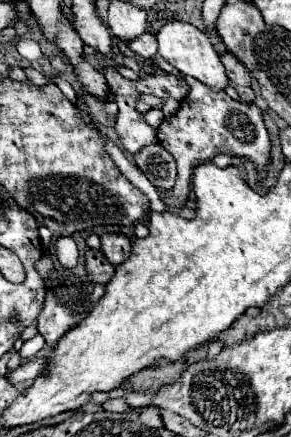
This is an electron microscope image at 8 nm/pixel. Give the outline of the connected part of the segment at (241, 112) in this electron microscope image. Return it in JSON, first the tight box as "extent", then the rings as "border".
{"extent":[158,76,272,208],"border":[[[190,76],[186,78],[186,82],[190,86],[190,94],[180,102],[178,112],[164,118],[164,122],[158,126],[158,142],[174,156],[178,164],[178,178],[170,192],[172,196],[162,196],[162,200],[174,208],[184,208],[188,202],[192,168],[200,162],[210,160],[216,154],[250,160],[256,166],[260,180],[266,178],[268,164],[272,160],[268,130],[262,120],[262,110],[256,104],[240,104],[232,100],[226,92],[212,92],[208,86],[200,84]]]}

